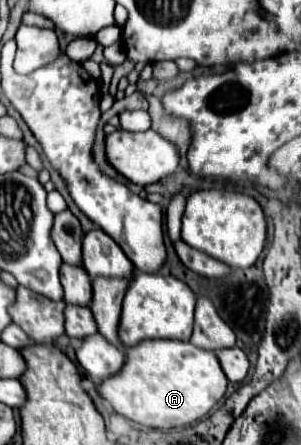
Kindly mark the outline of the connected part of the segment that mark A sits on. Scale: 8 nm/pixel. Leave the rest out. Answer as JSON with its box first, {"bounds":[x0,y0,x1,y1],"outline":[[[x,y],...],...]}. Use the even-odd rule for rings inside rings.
{"bounds":[96,339,228,429],"outline":[[[154,339],[128,347],[122,369],[96,385],[98,395],[126,419],[152,429],[184,427],[200,421],[226,393],[228,379],[212,351],[186,341]]]}

